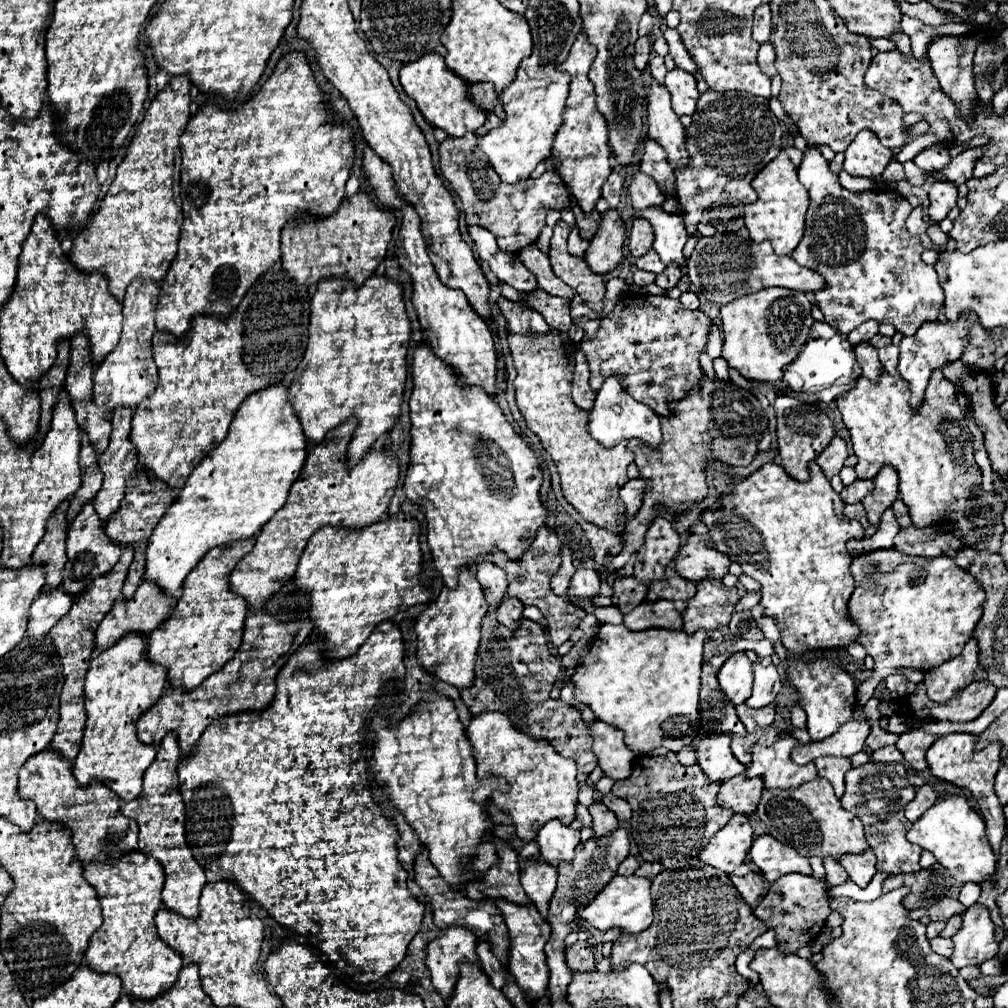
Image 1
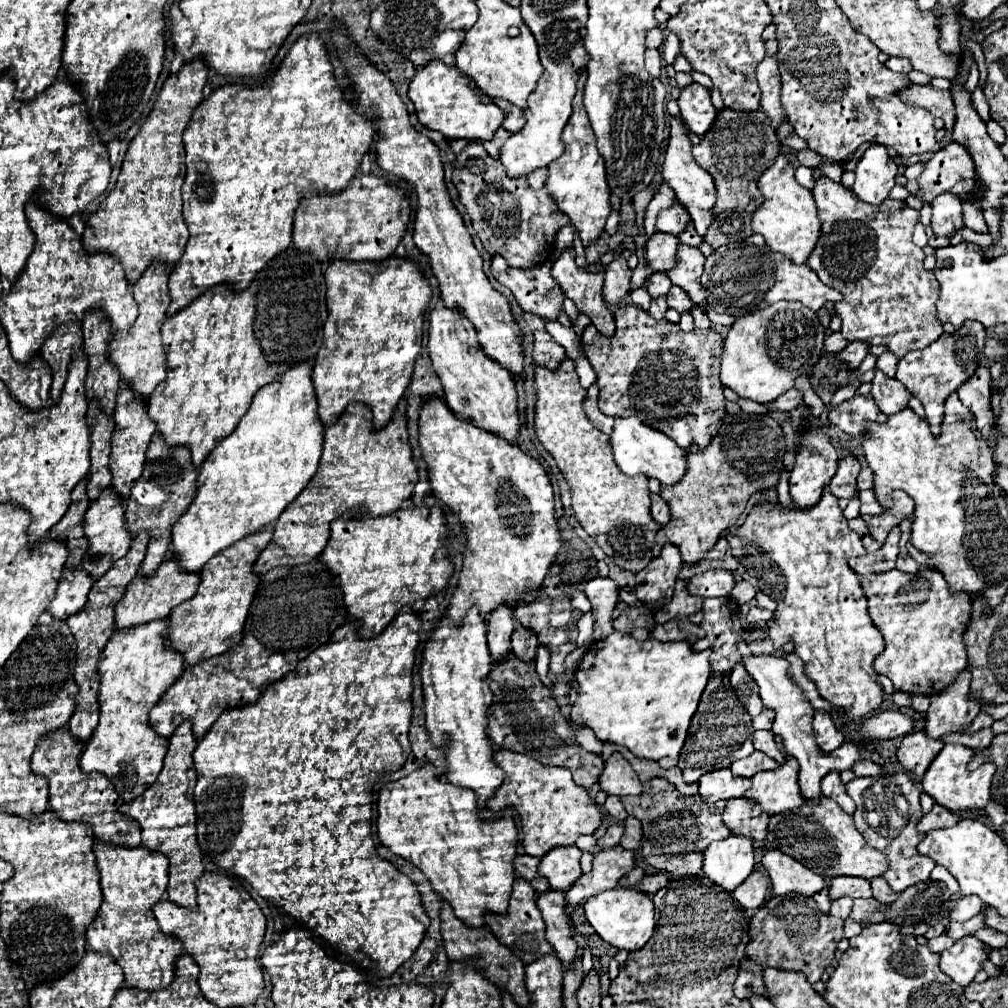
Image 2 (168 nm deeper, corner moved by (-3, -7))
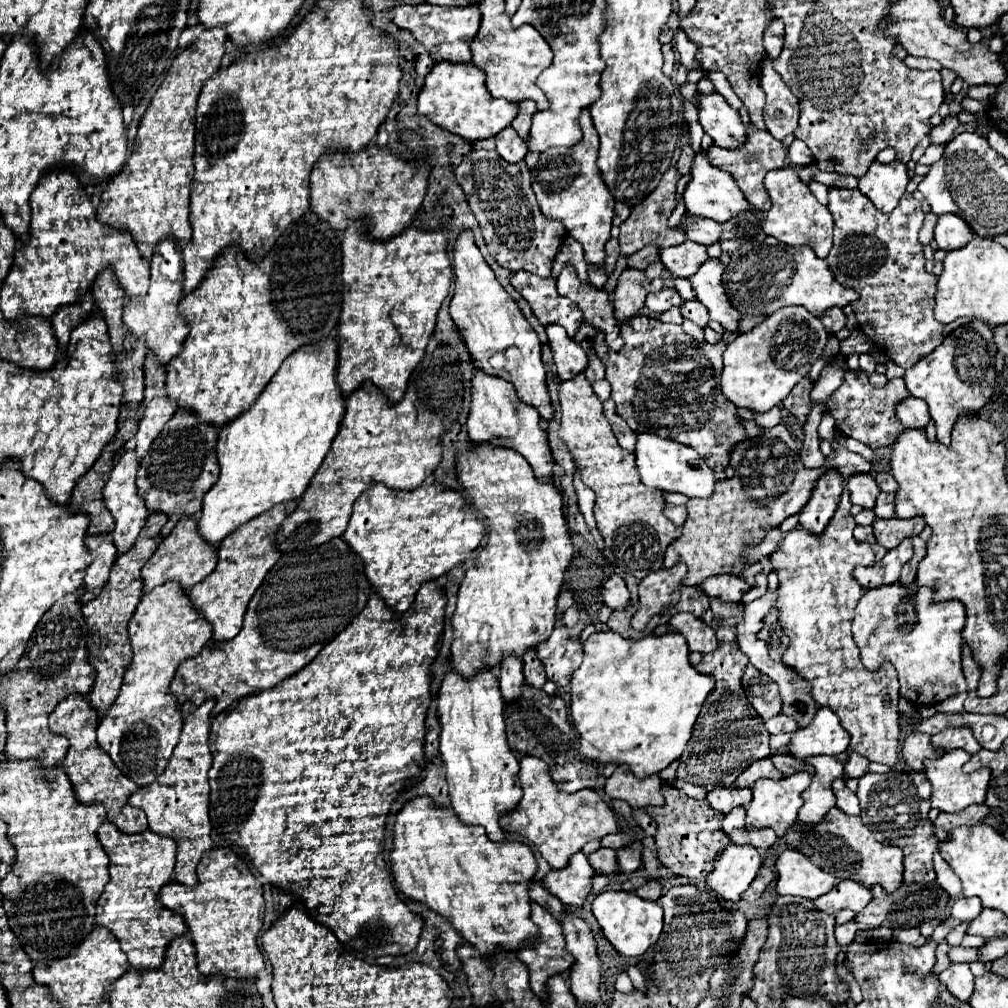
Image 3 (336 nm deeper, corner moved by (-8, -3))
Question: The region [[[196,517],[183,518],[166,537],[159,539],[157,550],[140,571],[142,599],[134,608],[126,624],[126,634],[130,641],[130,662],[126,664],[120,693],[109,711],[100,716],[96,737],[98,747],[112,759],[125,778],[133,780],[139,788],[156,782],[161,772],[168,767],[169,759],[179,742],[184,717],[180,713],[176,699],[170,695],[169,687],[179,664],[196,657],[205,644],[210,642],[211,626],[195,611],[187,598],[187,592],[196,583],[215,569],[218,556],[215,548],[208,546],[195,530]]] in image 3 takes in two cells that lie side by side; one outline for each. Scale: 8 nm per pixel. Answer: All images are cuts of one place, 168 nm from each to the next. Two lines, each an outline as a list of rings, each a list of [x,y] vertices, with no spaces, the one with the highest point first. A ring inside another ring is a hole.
[[[196,517],[183,518],[166,537],[159,539],[157,550],[140,571],[142,580],[142,594],[148,594],[154,587],[165,583],[176,582],[182,592],[188,592],[196,583],[215,569],[218,556],[215,548],[208,546],[195,530]]]
[[[176,582],[154,587],[148,594],[142,594],[141,602],[134,608],[126,624],[126,634],[130,641],[130,662],[126,664],[120,693],[109,711],[100,716],[96,737],[98,747],[112,759],[125,778],[133,780],[139,788],[156,782],[161,772],[168,767],[169,759],[179,742],[184,717],[180,713],[176,699],[170,695],[169,687],[179,664],[196,657],[205,644],[210,642],[211,626],[195,611]]]

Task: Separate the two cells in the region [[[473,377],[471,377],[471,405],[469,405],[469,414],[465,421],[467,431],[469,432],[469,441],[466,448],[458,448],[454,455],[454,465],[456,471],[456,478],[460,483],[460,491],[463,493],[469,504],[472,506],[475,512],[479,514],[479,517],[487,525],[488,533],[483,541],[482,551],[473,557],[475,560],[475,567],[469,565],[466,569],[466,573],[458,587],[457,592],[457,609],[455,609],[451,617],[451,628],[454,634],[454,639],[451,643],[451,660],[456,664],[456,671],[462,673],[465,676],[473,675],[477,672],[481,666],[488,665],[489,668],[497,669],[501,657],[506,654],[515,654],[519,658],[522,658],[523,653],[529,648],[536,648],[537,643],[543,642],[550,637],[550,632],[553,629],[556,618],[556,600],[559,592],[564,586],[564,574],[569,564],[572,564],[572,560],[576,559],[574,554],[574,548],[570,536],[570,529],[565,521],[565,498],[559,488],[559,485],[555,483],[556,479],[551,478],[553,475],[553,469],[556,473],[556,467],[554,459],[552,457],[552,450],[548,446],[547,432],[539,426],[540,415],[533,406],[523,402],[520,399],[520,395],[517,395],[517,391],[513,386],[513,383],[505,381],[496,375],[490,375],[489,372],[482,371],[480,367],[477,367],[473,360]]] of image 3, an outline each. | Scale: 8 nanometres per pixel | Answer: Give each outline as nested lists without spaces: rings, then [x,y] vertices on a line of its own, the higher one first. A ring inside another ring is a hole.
[[[474,360],[472,363],[473,377],[471,377],[471,405],[469,405],[469,414],[466,418],[467,421],[465,421],[467,431],[469,432],[469,440],[472,443],[491,442],[494,445],[514,449],[517,453],[521,453],[521,456],[529,462],[531,467],[533,467],[533,471],[537,479],[540,479],[540,482],[555,483],[556,479],[551,478],[553,469],[556,473],[552,450],[548,446],[547,432],[539,426],[540,415],[537,412],[537,409],[520,399],[520,395],[517,395],[513,383],[505,381],[505,379],[501,379],[500,377],[496,377],[496,375],[490,375],[489,372],[482,371],[480,367],[477,367]]]
[[[469,440],[466,448],[456,450],[454,465],[461,493],[488,529],[482,551],[472,559],[475,567],[469,565],[458,587],[457,609],[451,617],[454,634],[451,660],[458,673],[470,676],[484,665],[497,669],[503,655],[515,654],[522,658],[527,649],[536,648],[537,643],[550,637],[556,622],[556,600],[564,586],[564,574],[576,557],[564,516],[565,498],[559,485],[540,482],[521,453],[491,442],[472,443]]]

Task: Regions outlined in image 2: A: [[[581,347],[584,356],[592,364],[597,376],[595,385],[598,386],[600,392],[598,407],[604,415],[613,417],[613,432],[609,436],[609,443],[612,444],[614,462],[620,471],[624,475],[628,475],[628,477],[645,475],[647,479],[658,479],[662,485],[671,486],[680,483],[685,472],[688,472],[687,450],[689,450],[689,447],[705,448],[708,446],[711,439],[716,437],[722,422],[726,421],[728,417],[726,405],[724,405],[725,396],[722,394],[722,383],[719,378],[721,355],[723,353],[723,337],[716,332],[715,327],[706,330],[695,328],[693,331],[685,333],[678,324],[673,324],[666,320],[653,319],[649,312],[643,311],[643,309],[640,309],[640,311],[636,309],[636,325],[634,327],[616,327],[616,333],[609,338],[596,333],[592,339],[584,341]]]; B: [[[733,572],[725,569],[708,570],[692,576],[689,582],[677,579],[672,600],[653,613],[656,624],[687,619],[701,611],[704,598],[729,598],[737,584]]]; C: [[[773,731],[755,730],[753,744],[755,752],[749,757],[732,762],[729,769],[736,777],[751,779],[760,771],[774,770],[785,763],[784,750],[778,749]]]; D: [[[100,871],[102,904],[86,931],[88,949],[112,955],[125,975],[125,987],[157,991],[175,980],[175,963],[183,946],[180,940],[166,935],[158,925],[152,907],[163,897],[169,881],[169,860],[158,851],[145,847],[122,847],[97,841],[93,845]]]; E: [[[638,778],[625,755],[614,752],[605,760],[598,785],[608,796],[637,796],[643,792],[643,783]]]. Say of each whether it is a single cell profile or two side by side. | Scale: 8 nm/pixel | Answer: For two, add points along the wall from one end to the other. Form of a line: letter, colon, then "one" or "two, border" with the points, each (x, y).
A: two, border (613, 418), (615, 416), (634, 415), (644, 424), (665, 433), (686, 450)
B: two, border (687, 582), (687, 592), (703, 598)
C: two, border (755, 752), (765, 753), (779, 763)
D: one
E: one

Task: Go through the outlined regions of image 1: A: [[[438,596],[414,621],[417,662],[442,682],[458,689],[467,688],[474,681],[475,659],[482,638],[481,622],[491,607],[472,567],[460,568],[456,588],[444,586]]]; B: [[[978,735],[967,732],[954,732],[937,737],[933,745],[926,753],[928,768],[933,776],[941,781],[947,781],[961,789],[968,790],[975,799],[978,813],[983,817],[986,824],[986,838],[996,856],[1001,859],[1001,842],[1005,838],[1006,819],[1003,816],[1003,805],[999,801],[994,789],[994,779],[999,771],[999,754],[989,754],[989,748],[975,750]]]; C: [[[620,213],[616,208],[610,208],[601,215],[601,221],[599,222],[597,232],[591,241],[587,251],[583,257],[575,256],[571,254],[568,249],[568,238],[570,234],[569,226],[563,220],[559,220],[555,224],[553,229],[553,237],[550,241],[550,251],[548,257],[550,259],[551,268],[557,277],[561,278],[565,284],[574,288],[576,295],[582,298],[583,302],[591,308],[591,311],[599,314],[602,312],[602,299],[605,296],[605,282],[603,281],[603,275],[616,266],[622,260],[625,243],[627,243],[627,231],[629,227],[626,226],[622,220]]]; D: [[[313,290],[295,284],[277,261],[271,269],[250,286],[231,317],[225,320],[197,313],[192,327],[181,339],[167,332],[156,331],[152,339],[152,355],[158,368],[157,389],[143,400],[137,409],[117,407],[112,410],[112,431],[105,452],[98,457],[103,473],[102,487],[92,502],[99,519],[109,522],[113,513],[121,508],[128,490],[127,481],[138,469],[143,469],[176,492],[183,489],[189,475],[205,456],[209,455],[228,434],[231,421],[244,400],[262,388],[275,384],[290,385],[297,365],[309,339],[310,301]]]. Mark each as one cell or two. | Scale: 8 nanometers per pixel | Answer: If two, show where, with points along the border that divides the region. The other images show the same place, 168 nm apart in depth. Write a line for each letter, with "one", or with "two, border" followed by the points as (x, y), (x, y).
A: one
B: one
C: two, border (582, 257), (595, 272), (602, 275)
D: two, border (134, 409), (131, 416), (128, 438), (133, 446), (136, 462), (139, 467)

